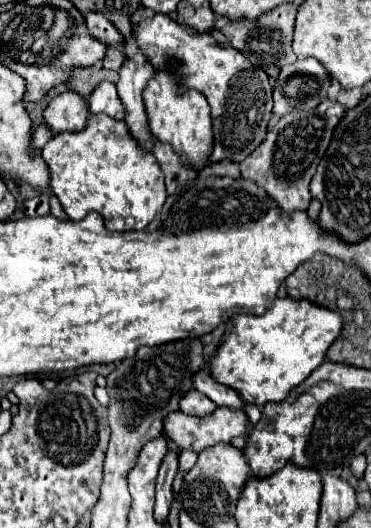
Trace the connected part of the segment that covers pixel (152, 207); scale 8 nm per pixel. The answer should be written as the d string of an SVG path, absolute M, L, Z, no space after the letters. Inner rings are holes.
M91 115L83 131L55 135L47 141L41 155L51 171L51 189L73 221L79 221L91 211L97 211L105 217L105 227L111 231L143 231L165 205L167 191L161 169L157 167L157 161L151 153L143 153L137 147L137 141L131 137L123 121L105 119L105 115Z

